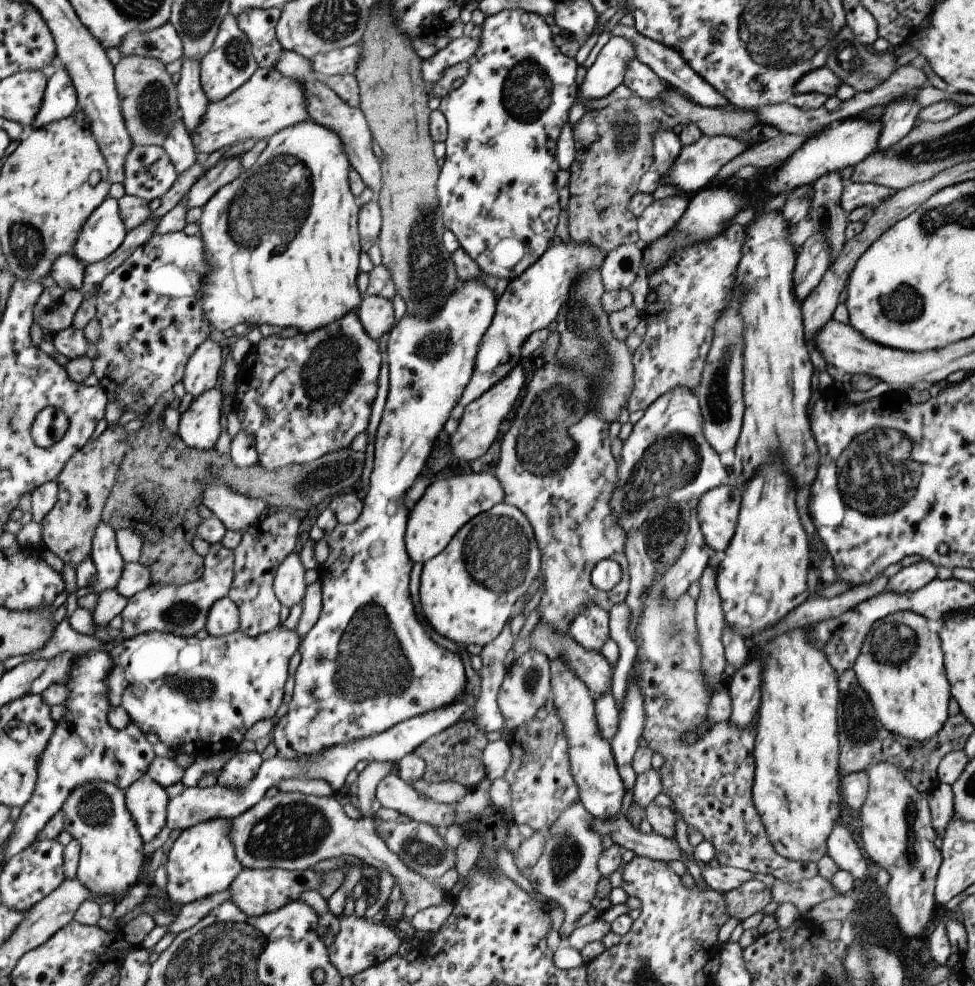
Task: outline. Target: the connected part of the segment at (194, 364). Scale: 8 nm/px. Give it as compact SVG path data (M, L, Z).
M210 339L199 344L195 352L189 356L180 381L185 388L185 393L195 398L213 389L219 378L219 368L221 368L223 357L222 350Z

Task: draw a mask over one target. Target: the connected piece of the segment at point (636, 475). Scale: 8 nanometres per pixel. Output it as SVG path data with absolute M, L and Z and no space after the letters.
M671 388L671 392L651 402L622 442L619 455L609 504L611 516L615 516L625 536L629 530L639 530L647 514L667 500L692 503L707 490L732 483L729 469L721 466L719 456L703 438L700 409L693 392L687 388Z

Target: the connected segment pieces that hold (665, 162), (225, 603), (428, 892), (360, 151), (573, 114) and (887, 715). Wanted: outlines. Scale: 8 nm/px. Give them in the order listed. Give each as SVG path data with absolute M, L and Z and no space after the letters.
M655 130L651 132L653 167L660 176L667 172L667 168L675 162L673 158L681 151L679 136L673 130Z
M227 596L217 600L208 610L205 631L210 636L227 636L238 631L239 612L237 606Z
M279 792L273 798L259 800L239 816L230 819L229 838L235 858L242 868L303 871L311 869L321 860L353 856L366 868L377 872L387 870L393 876L405 900L402 916L412 918L418 910L446 901L446 893L441 892L434 880L425 879L407 868L383 844L375 832L372 816L348 818L332 795L308 796L299 792Z
M281 50L279 60L273 66L281 76L289 78L289 80L297 80L299 86L303 88L303 102L305 102L305 112L310 120L321 124L323 128L329 128L331 132L335 132L339 136L339 140L343 142L343 152L351 164L351 169L359 174L359 178L363 182L364 187L369 188L374 195L377 194L381 188L381 170L380 162L377 161L371 149L371 132L369 126L358 108L351 108L349 104L342 102L337 96L328 88L320 77L311 69L310 62L307 58L303 58L297 52L291 50Z
M621 35L603 37L594 62L586 68L581 85L578 86L579 100L569 108L568 122L571 126L585 114L585 104L609 97L609 93L622 84L627 64L635 60L635 48Z
M904 611L895 612L871 624L864 637L859 655L855 658L852 672L857 684L867 696L877 722L889 732L895 732L911 741L923 742L932 738L948 718L948 700L951 698L950 685L945 670L938 634L931 632L925 624L926 619L919 614Z

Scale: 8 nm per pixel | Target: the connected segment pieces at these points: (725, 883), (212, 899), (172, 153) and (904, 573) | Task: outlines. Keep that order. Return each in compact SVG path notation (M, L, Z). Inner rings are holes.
M693 860L699 869L699 874L705 884L719 893L729 892L739 884L753 879L753 873L739 868L721 867L709 868L706 863Z
M229 890L205 896L201 900L195 900L189 904L182 905L173 921L166 926L169 934L177 934L197 924L203 916L206 916L215 906L229 899Z
M181 118L167 132L161 148L169 156L177 174L187 170L189 165L194 164L199 159L193 150L193 146L191 146L191 140Z
M922 559L920 562L907 566L907 568L901 568L897 574L891 576L883 591L895 592L895 594L915 592L934 580L935 574L936 567Z

